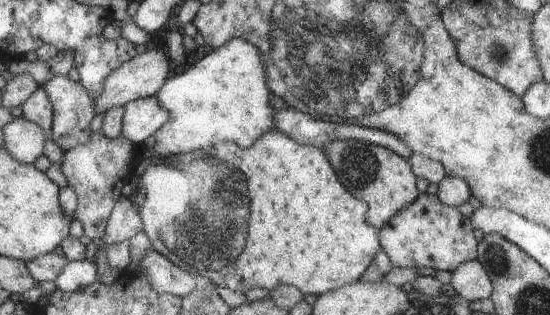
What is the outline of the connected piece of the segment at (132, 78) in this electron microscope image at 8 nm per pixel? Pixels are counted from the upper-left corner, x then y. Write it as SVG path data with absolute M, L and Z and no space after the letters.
M152 48L152 50L147 50L147 52L138 54L138 56L133 56L132 59L121 64L105 80L101 95L94 99L95 114L109 111L110 108L126 106L136 99L156 95L167 82L168 74L170 74L170 62L168 62L168 56L162 50Z

